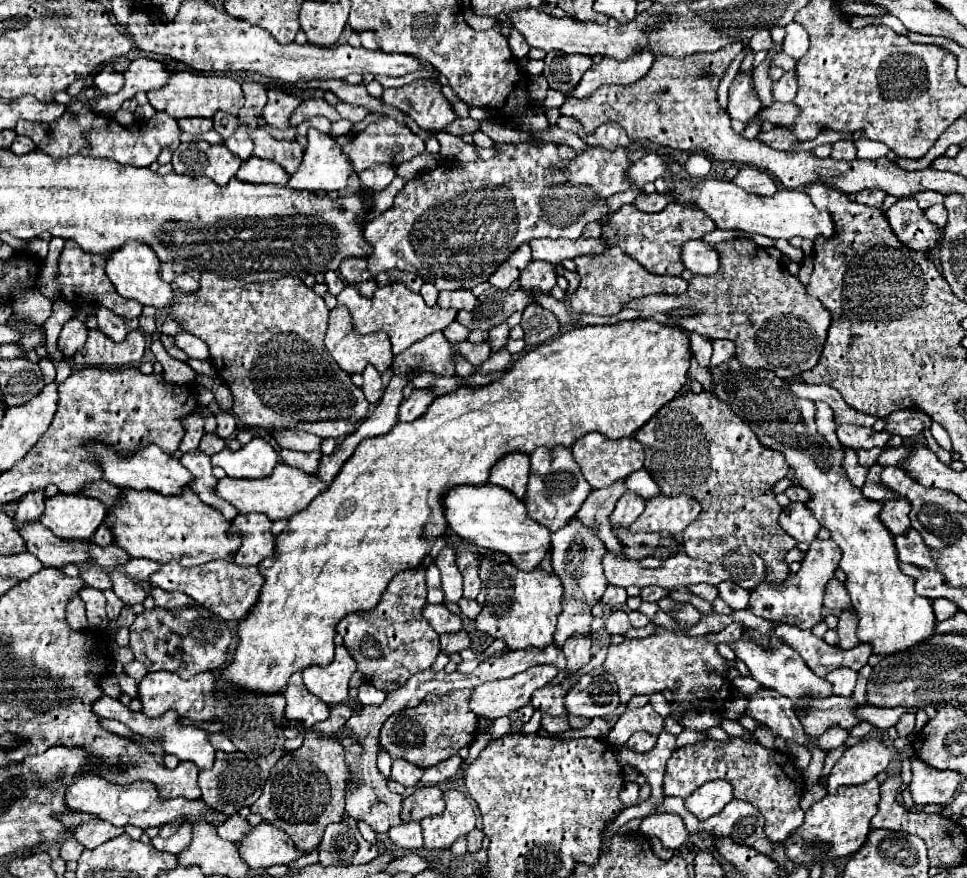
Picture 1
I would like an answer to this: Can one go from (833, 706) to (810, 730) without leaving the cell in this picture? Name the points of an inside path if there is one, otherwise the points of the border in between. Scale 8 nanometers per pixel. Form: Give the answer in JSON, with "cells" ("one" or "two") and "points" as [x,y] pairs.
{"cells":"one","points":[[830,713]]}

